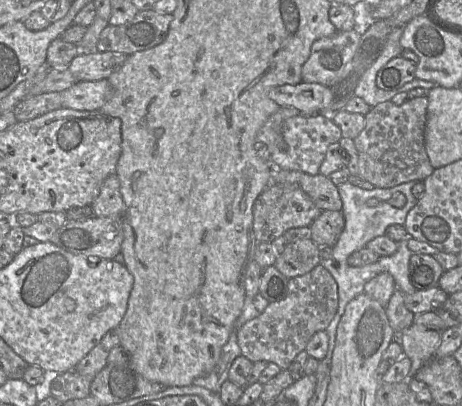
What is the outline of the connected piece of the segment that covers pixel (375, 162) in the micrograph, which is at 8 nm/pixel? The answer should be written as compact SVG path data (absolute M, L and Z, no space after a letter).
M427 97L412 98L401 105L386 101L364 115L364 129L354 139L359 175L364 180L377 188L392 188L410 181L422 182L433 173L424 143L427 107Z

